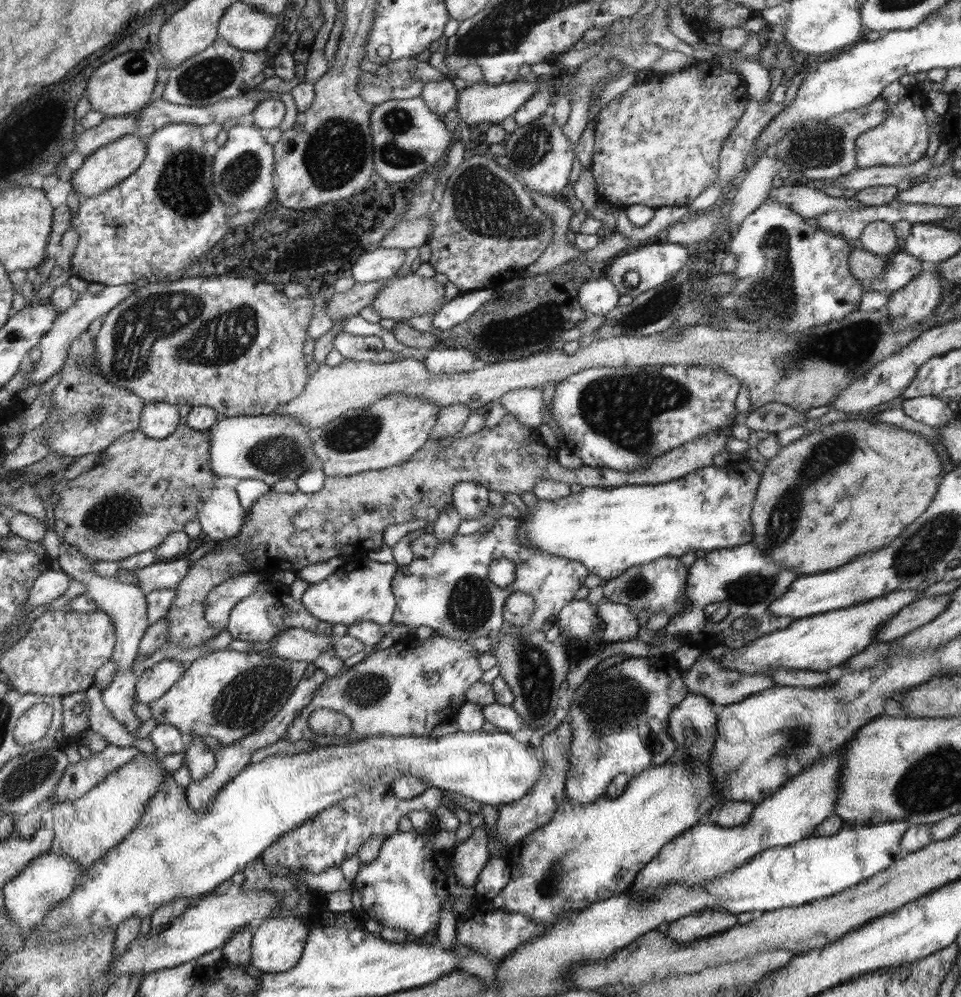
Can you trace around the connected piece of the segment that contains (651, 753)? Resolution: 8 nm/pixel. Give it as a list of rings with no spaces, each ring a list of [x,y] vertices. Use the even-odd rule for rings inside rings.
[[[662,655],[660,657],[630,657],[624,659],[624,662],[616,664],[606,670],[598,672],[593,670],[592,673],[588,675],[588,678],[584,683],[576,688],[574,695],[572,697],[572,704],[570,711],[567,714],[566,721],[571,724],[572,736],[571,736],[571,755],[569,756],[569,772],[567,773],[568,779],[565,782],[565,796],[570,798],[572,802],[578,802],[583,804],[589,804],[606,795],[606,789],[612,781],[615,780],[619,774],[627,774],[628,776],[634,777],[637,774],[643,772],[643,770],[651,769],[653,766],[660,766],[668,761],[668,758],[674,754],[677,750],[677,744],[670,738],[668,734],[668,717],[673,711],[673,708],[686,696],[688,695],[688,689],[684,684],[682,679],[682,669],[678,665],[673,655]]]

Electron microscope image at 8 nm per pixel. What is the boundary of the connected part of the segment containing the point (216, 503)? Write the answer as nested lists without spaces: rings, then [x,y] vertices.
[[[218,487],[211,491],[199,509],[202,532],[216,544],[234,539],[240,534],[244,507],[234,487]]]

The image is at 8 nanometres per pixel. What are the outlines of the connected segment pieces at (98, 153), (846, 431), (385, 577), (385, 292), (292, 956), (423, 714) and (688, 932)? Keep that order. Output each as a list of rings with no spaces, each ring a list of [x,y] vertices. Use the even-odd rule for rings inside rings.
[[[137,134],[124,135],[114,142],[110,142],[95,150],[83,160],[82,166],[73,172],[71,177],[72,189],[80,198],[96,197],[98,194],[107,193],[119,182],[126,180],[143,164],[147,156],[147,139],[142,141]]]
[[[853,415],[847,421],[836,421],[829,425],[821,426],[810,434],[802,434],[793,443],[781,446],[778,454],[771,458],[760,475],[753,507],[751,508],[751,523],[754,530],[754,538],[751,541],[756,549],[764,551],[774,563],[780,564],[784,569],[796,573],[798,577],[824,572],[824,570],[835,570],[852,562],[854,556],[868,554],[872,550],[888,547],[888,542],[896,540],[902,530],[912,524],[932,502],[936,494],[940,477],[942,476],[942,463],[940,462],[940,449],[934,440],[916,435],[905,429],[900,429],[887,423],[875,423],[869,415]]]
[[[350,557],[326,580],[310,585],[300,600],[312,615],[333,625],[342,623],[348,626],[372,621],[388,629],[394,622],[395,610],[398,608],[398,600],[391,586],[398,569],[399,565],[395,561],[382,564],[370,558],[358,560]]]
[[[408,274],[405,277],[396,277],[388,280],[385,288],[377,294],[375,301],[370,304],[374,310],[380,314],[381,318],[391,318],[396,321],[407,321],[414,316],[422,316],[426,312],[440,310],[445,303],[444,285],[436,280],[416,275]]]
[[[270,917],[256,925],[251,940],[251,964],[264,973],[283,973],[299,964],[308,928],[298,917]]]
[[[435,633],[427,639],[417,639],[412,634],[408,634],[391,647],[374,651],[362,662],[358,662],[352,667],[344,666],[341,674],[324,680],[311,702],[300,710],[288,725],[282,739],[290,742],[310,740],[318,746],[329,747],[354,744],[370,737],[388,735],[425,737],[432,735],[440,724],[452,722],[457,717],[459,709],[467,701],[467,690],[482,678],[482,674],[485,672],[480,670],[482,664],[480,664],[479,658],[480,653],[474,649],[471,641],[446,638]],[[319,708],[341,712],[347,716],[351,722],[350,732],[343,737],[320,736],[315,733],[309,726],[309,716],[311,712]]]
[[[726,909],[699,910],[673,920],[666,934],[673,941],[687,943],[726,932],[737,920],[737,914]]]

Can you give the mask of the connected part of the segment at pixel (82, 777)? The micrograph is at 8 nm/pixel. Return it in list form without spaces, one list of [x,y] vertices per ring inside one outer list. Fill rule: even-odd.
[[[108,746],[98,753],[92,753],[87,758],[81,758],[76,763],[69,764],[61,781],[54,790],[55,802],[74,802],[91,792],[99,782],[114,770],[126,765],[138,753],[144,754],[136,747]]]

